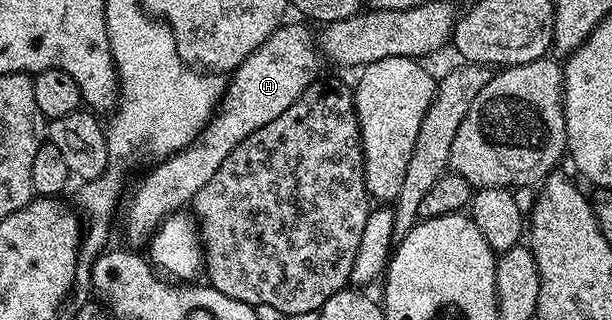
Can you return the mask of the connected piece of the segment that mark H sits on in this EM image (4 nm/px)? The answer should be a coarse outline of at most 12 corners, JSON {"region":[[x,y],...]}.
{"region":[[279,26],[234,69],[217,113],[157,161],[126,212],[149,245],[248,134],[319,79],[315,33]]}

